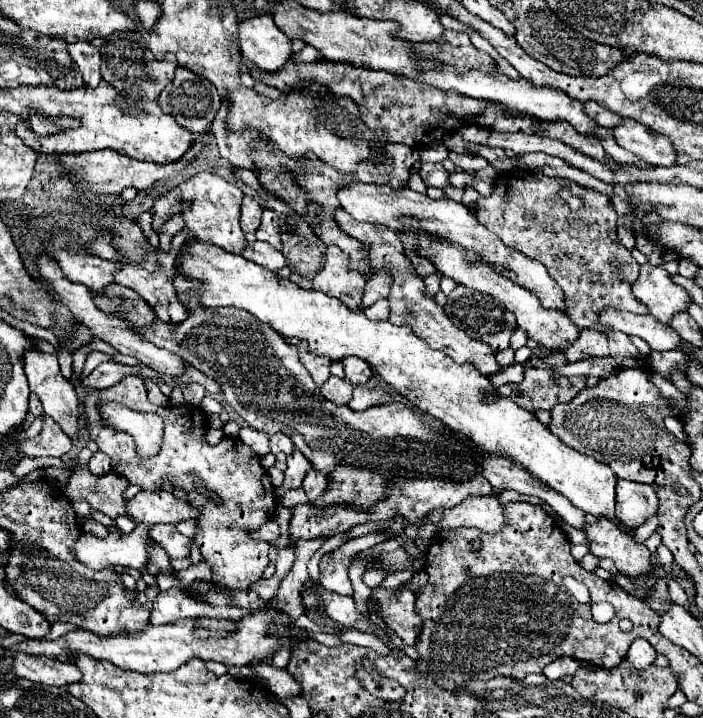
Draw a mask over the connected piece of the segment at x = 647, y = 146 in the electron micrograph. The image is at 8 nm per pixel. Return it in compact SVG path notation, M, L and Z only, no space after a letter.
M626 119L622 125L616 127L614 139L620 147L632 151L650 165L660 165L660 167L676 165L678 153L672 141L668 141L668 137L664 137L662 133L654 133L646 125L640 125L638 121Z

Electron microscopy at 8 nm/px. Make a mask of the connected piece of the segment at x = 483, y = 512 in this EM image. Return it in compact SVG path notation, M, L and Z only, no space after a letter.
M500 493L492 495L476 495L466 497L460 505L450 507L444 511L444 517L440 521L440 529L452 529L452 527L476 527L486 535L496 535L506 525L506 513L504 505L500 503Z

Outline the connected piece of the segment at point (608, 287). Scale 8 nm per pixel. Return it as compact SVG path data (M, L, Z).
M504 171L494 181L494 193L478 199L476 219L494 231L508 247L536 259L548 269L550 277L562 287L566 315L578 329L606 331L596 323L596 313L606 307L646 315L646 305L636 301L630 291L640 265L632 259L630 251L618 243L616 211L610 199L594 189L572 183L572 193L580 193L586 205L574 212L558 197L560 185L568 185L568 181L534 171Z

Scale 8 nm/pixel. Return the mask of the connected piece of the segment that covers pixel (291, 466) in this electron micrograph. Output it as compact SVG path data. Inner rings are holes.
M294 451L290 457L288 457L288 469L284 471L284 483L276 489L276 493L278 495L284 495L286 491L290 491L290 489L298 489L300 485L302 485L302 481L304 481L304 475L306 475L306 471L310 469L312 465L310 465L310 461L300 453L300 451Z

